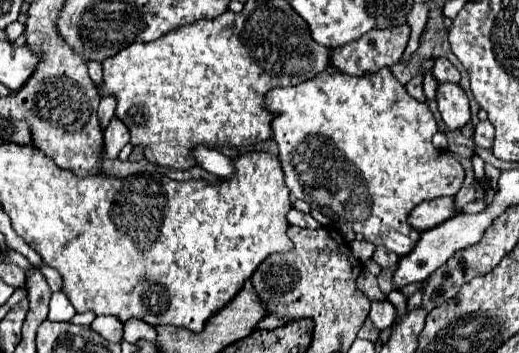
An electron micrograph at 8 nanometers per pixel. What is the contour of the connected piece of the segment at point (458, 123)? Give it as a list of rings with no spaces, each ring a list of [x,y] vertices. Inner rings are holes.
[[[450,82],[438,84],[436,100],[448,130],[458,130],[470,120],[468,98],[466,98],[466,92],[460,88],[460,84],[450,84]]]

